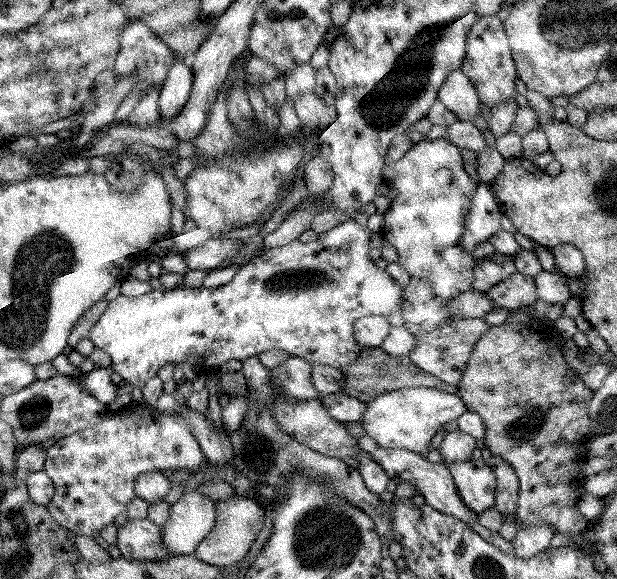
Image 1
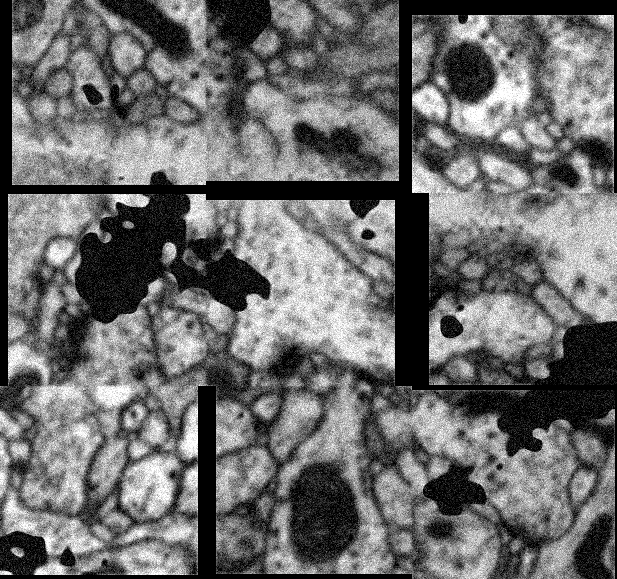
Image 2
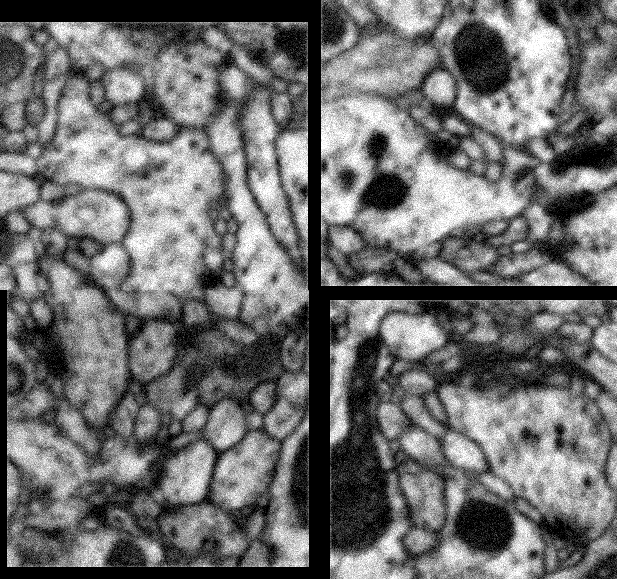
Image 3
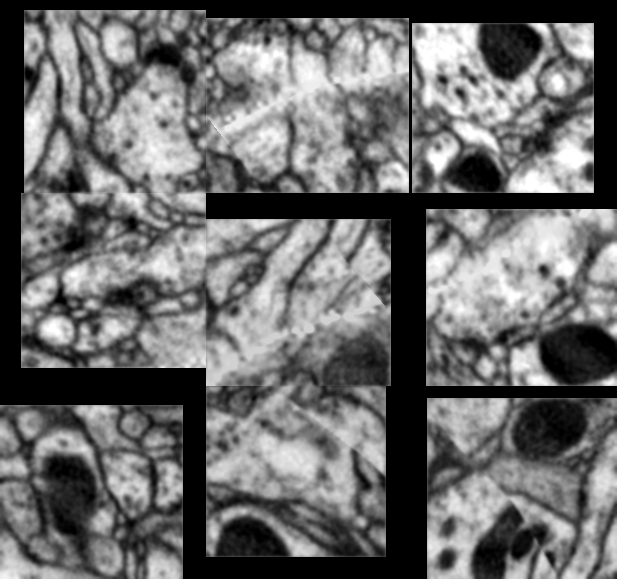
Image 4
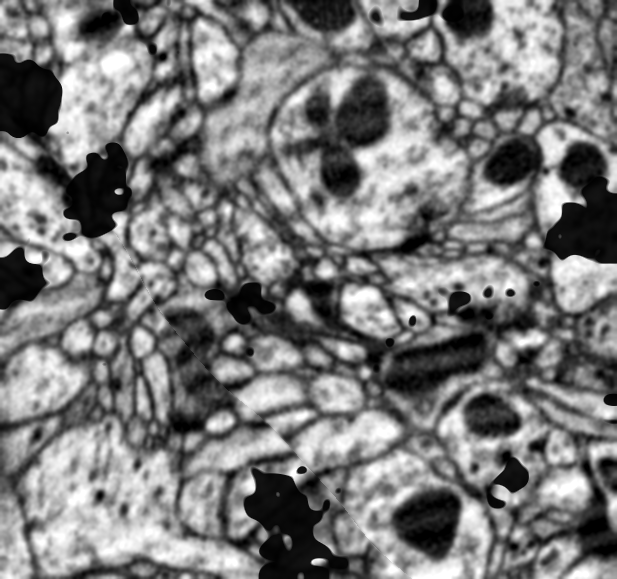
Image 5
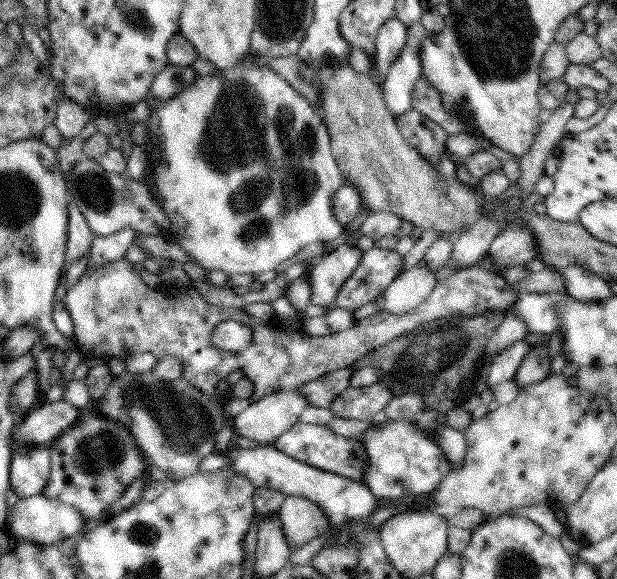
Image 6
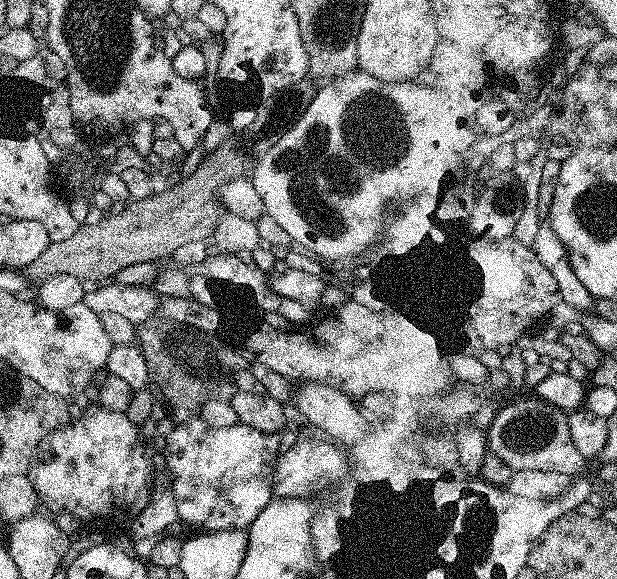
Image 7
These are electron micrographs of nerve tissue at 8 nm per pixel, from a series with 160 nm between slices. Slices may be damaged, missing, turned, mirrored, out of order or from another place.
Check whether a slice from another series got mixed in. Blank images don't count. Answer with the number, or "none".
none

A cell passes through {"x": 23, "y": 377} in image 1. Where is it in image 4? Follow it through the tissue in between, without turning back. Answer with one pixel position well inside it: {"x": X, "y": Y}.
{"x": 39, "y": 294}

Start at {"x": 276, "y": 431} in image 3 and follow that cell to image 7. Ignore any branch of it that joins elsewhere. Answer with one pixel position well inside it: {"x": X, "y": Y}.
{"x": 268, "y": 415}

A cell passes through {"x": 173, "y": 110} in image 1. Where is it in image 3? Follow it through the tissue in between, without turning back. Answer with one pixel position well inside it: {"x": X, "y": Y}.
{"x": 439, "y": 87}

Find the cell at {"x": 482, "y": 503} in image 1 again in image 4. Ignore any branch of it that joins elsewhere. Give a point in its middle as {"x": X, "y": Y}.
{"x": 168, "y": 482}

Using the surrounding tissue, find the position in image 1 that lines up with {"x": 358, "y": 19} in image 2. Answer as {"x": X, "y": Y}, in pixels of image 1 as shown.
{"x": 237, "y": 12}

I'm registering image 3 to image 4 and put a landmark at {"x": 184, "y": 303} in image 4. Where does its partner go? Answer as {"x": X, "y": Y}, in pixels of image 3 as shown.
{"x": 480, "y": 318}

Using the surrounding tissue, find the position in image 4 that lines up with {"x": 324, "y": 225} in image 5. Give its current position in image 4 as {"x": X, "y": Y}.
{"x": 248, "y": 244}

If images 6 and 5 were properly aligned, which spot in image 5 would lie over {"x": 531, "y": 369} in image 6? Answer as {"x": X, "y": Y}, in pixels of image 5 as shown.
{"x": 132, "y": 402}

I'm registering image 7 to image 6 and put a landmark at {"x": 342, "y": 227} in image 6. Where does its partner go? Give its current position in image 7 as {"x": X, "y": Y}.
{"x": 268, "y": 225}

